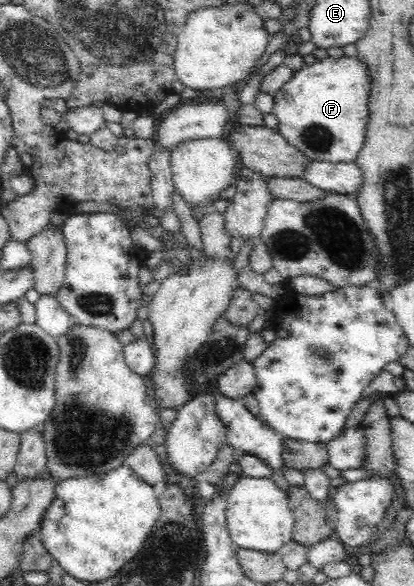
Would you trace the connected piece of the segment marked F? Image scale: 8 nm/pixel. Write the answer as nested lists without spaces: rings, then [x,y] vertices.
[[[326,57],[311,65],[304,65],[295,72],[294,77],[274,96],[274,112],[278,120],[278,131],[298,150],[314,161],[329,163],[349,163],[355,161],[366,138],[368,120],[370,120],[370,95],[373,92],[373,78],[368,65],[360,57]]]

